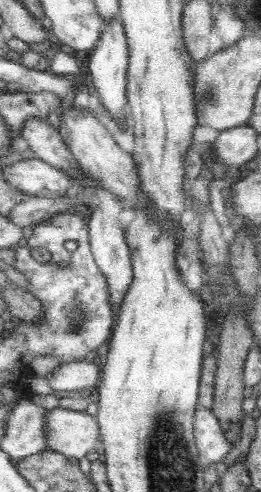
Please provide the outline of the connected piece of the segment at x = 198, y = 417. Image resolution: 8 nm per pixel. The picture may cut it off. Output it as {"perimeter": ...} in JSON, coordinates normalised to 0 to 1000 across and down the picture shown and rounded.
{"perimeter":[[[751,829],[743,833],[743,902],[759,915],[759,927],[789,943],[835,943],[858,923],[889,911],[889,902],[866,894],[858,874],[835,862],[835,850],[797,829]]]}

